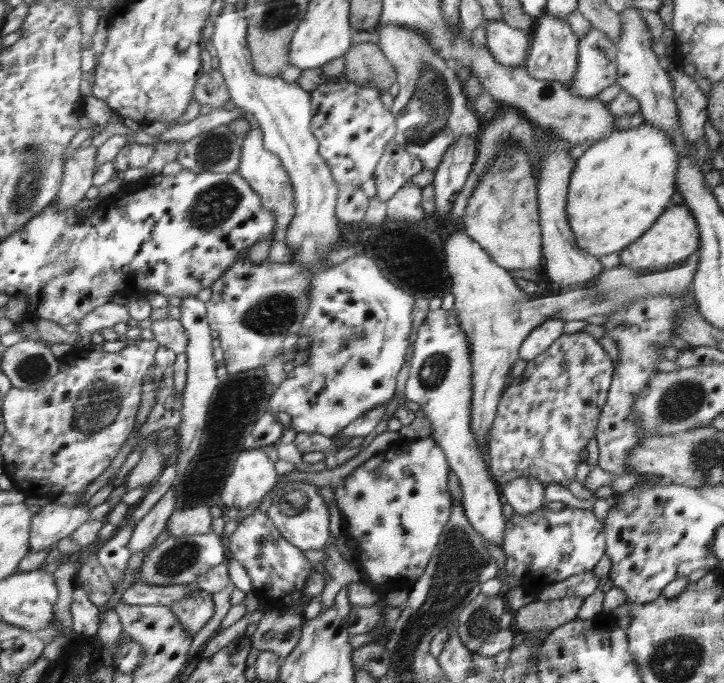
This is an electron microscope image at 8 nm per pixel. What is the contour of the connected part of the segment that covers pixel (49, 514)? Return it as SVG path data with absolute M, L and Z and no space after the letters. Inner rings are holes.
M54 500L52 503L40 507L34 516L32 551L40 552L54 547L63 538L72 537L72 534L92 521L108 523L110 515L115 511L114 504L104 502L100 506L90 508L88 503L76 506L65 500Z

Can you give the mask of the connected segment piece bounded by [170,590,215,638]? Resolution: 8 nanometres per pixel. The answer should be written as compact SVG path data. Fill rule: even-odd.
M202 590L200 594L194 594L194 596L188 596L188 598L174 602L170 606L170 610L174 613L175 619L178 620L177 623L180 623L184 630L194 638L196 632L214 614L213 594Z

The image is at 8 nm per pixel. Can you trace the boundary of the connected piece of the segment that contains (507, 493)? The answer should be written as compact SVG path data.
M516 478L509 485L502 487L502 494L516 515L530 515L545 504L544 485L538 479Z

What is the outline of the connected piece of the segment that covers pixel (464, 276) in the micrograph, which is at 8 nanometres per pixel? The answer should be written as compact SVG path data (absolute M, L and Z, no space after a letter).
M461 228L453 229L443 240L444 255L446 255L447 271L451 276L451 293L454 295L454 312L461 323L462 330L465 331L466 338L469 339L469 347L472 350L473 361L473 402L472 402L472 427L477 436L477 443L481 451L485 452L484 438L488 430L492 430L497 416L498 406L504 394L504 388L508 384L508 374L510 366L516 362L518 348L521 348L525 338L533 332L537 326L551 318L560 318L564 322L585 320L594 314L608 314L617 311L620 307L625 309L626 305L633 304L637 298L646 295L666 295L671 297L686 297L692 292L691 280L695 275L697 264L700 262L700 250L691 257L680 263L676 268L670 270L650 270L634 269L620 264L612 269L603 271L586 285L576 286L571 290L555 292L555 295L543 296L540 298L529 297L515 281L515 277L510 275L507 269L498 266L493 262L492 256L484 250L484 247L477 243L470 235L467 235Z

